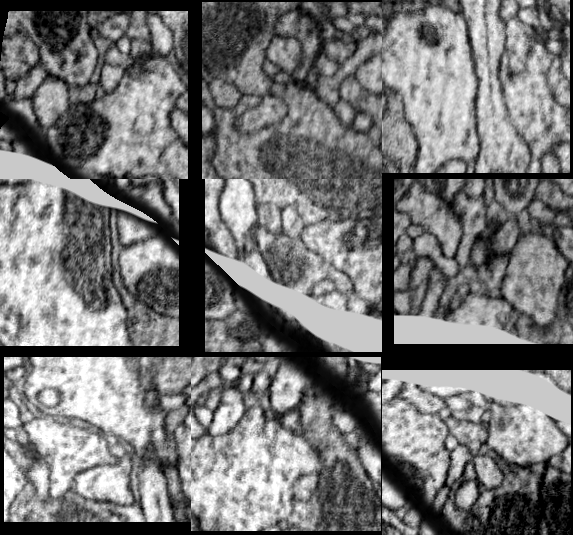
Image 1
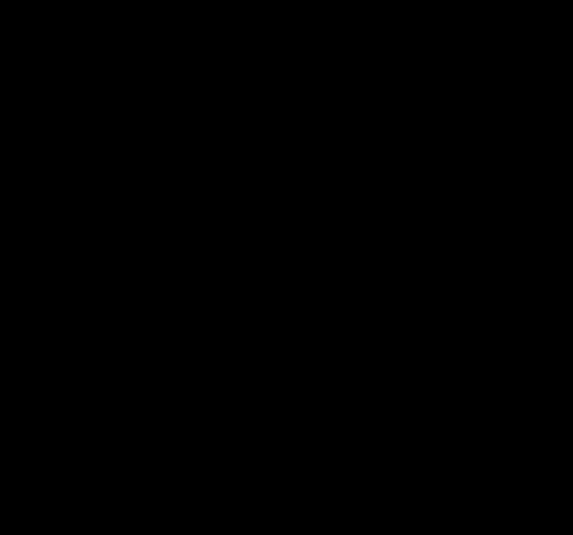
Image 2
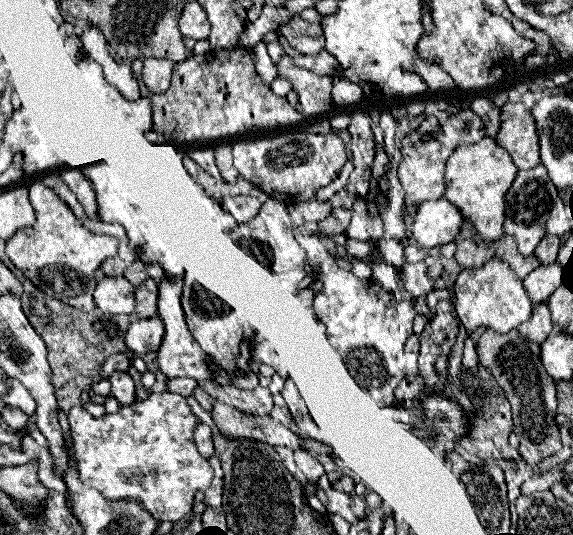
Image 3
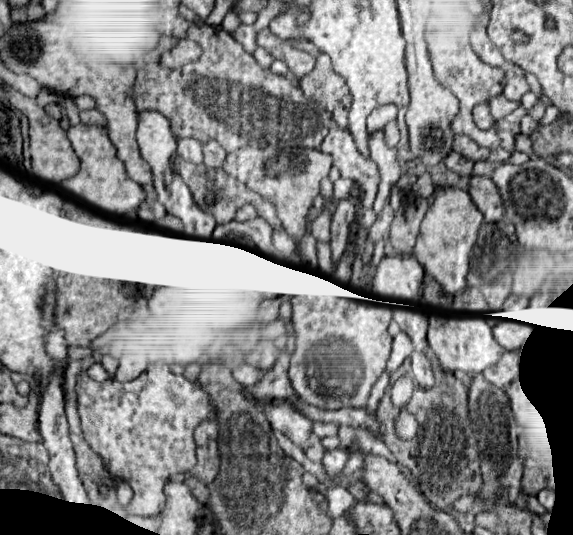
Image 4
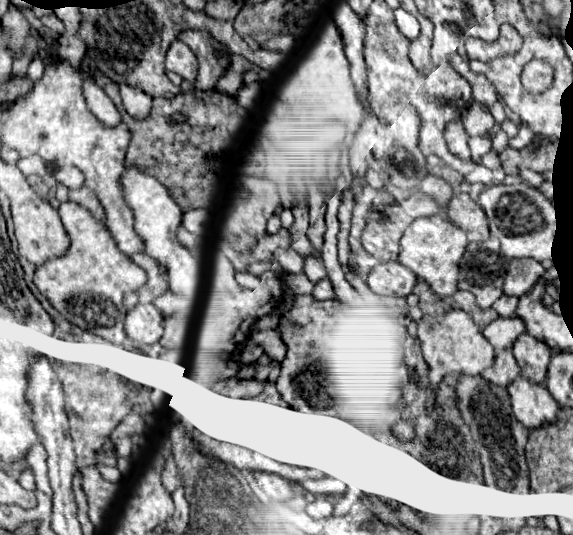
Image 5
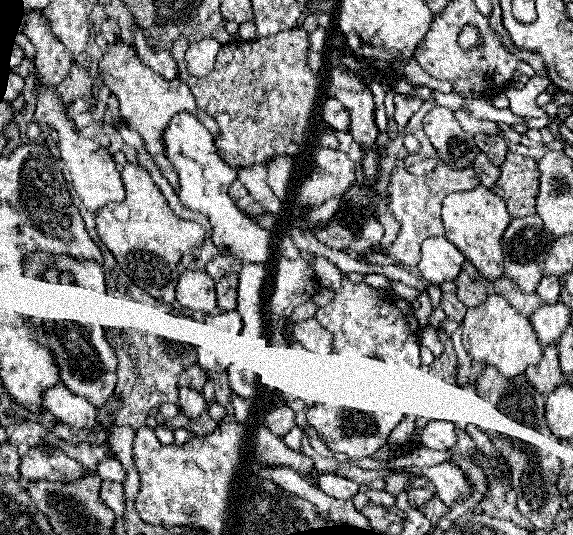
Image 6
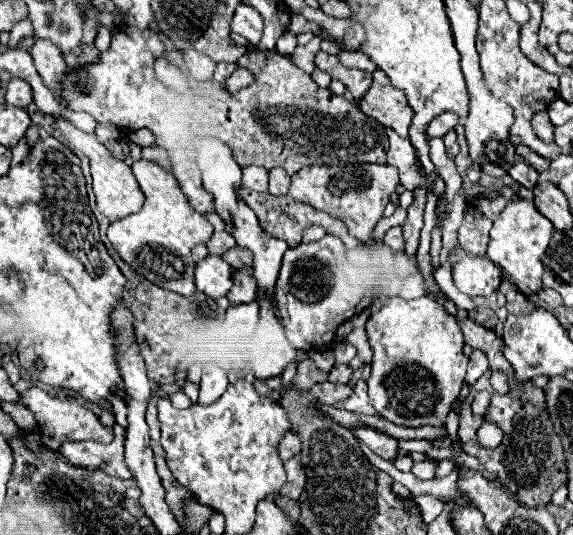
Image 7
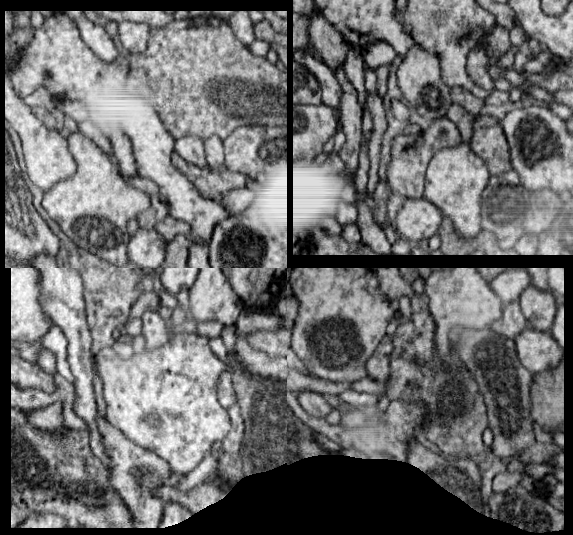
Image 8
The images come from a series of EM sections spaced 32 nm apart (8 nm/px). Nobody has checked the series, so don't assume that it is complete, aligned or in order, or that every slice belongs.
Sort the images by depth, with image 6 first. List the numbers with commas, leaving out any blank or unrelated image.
6, 3, 8, 5, 7, 4, 1

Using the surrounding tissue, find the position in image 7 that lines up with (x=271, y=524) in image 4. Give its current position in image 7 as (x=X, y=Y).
(x=365, y=533)

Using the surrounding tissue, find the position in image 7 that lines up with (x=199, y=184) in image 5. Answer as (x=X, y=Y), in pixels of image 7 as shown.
(x=255, y=142)

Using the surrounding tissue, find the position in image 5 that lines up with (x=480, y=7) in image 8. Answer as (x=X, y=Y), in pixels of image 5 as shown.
(x=458, y=72)

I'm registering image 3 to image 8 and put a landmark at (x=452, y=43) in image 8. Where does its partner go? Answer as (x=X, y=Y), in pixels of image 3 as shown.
(x=486, y=74)

